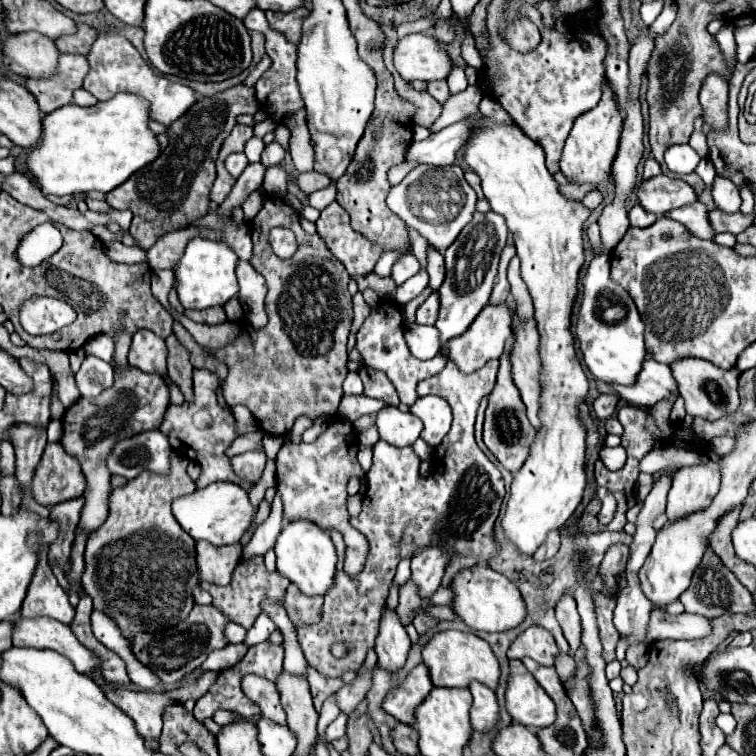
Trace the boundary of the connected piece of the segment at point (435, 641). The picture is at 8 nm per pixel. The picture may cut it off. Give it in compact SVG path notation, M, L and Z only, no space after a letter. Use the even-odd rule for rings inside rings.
M460 630L438 632L424 646L422 656L424 656L424 664L430 670L430 678L432 678L434 686L468 688L468 684L476 680L492 690L498 688L498 680L500 680L498 660L494 656L490 644L484 642L482 638L476 638L472 632L460 632Z

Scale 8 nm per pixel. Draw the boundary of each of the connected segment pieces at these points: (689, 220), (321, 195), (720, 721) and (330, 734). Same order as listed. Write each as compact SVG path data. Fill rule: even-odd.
M694 202L694 204L688 204L688 206L676 208L676 210L668 212L668 216L672 220L682 222L698 238L710 238L712 240L716 236L714 228L710 226L710 220L708 220L708 210L702 202Z
M332 184L332 186L324 188L324 190L312 192L312 194L308 196L308 206L316 208L316 210L322 210L322 208L326 208L330 202L334 202L334 200L336 200L336 184Z
M718 714L716 724L720 726L720 730L722 730L724 734L732 734L734 728L736 728L736 720L734 720L732 714Z
M340 714L325 731L325 738L327 742L332 742L336 738L342 738L346 734L346 722L348 722L348 716Z

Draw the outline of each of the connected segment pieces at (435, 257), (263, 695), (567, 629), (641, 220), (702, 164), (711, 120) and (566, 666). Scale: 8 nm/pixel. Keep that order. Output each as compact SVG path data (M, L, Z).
M428 248L428 274L430 274L430 286L432 290L438 290L444 282L444 256L436 252L434 248Z
M250 674L250 676L246 676L242 680L242 690L252 702L256 702L262 708L264 718L270 718L270 720L274 720L278 724L286 724L286 712L284 712L284 708L280 704L278 690L276 690L276 686L272 682Z
M566 592L560 602L556 604L556 618L564 630L564 636L570 644L570 652L576 652L580 646L580 636L582 636L582 628L580 628L580 616L576 610L576 600L570 596L570 592Z
M634 206L630 212L628 212L628 220L630 220L630 226L636 226L636 228L646 228L646 226L652 226L654 220L656 220L656 214L652 212L646 212L642 206Z
M702 158L700 162L698 162L698 168L694 170L704 182L706 182L706 186L712 186L712 182L714 182L714 176L716 176L716 172L714 172L714 168L712 168L712 162L708 160L708 158Z
M708 76L700 90L702 118L712 128L722 132L728 124L728 82L720 76Z
M558 654L558 658L556 658L556 672L558 672L558 678L560 678L560 682L562 682L562 686L566 688L566 682L570 680L570 678L574 678L574 672L576 672L576 662L574 662L574 658L570 656L570 654Z

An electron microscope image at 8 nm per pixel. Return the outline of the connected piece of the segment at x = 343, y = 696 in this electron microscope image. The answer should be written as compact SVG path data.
M358 670L356 680L350 684L344 684L338 690L338 706L342 712L350 714L360 700L366 698L366 692L372 686L372 670Z

